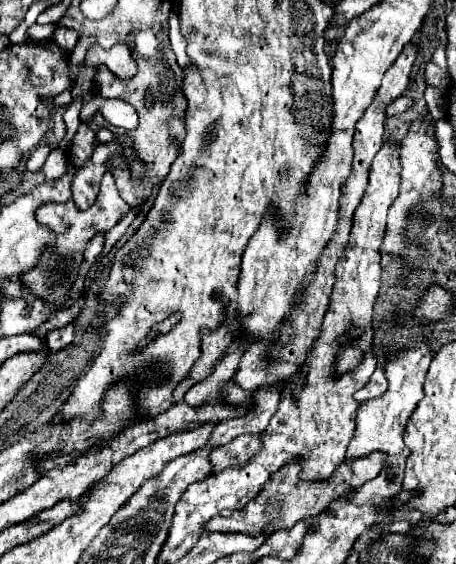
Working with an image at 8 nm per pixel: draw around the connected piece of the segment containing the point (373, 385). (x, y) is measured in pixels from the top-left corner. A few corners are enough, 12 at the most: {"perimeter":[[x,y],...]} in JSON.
{"perimeter":[[377,366],[369,382],[354,395],[366,401],[388,388],[383,367]]}

